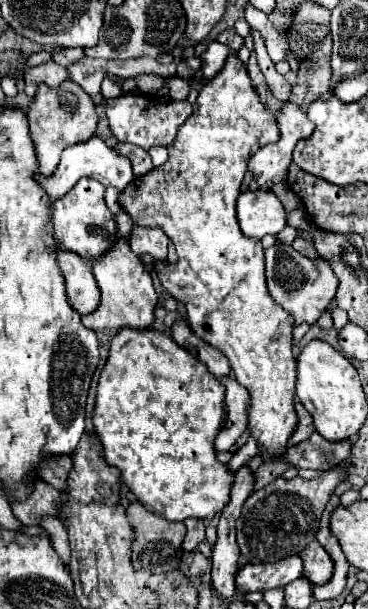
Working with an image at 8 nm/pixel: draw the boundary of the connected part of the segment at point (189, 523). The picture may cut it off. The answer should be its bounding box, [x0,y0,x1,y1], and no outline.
[182,518,206,552]

